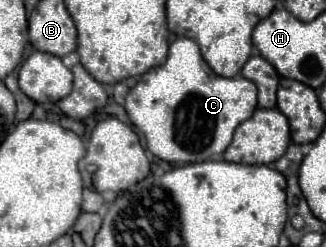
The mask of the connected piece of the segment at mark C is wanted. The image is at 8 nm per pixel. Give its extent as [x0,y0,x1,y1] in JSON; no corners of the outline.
[126,37,256,163]

